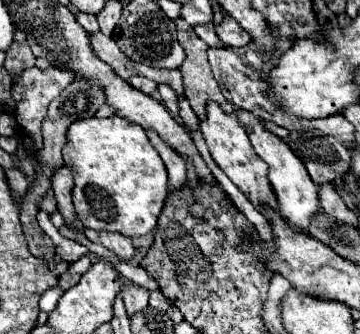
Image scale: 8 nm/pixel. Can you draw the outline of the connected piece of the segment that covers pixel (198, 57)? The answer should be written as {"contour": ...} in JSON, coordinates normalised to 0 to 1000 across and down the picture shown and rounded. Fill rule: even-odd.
{"contour":[[[486,57],[486,75],[497,93],[497,129],[519,165],[508,195],[497,201],[508,219],[514,290],[525,296],[542,344],[553,350],[553,362],[575,350],[575,302],[597,302],[625,338],[647,338],[647,308],[631,308],[631,296],[608,272],[608,254],[597,249],[597,231],[586,225],[586,201],[575,183],[575,129],[553,117],[531,75],[508,69],[508,57]]]}

